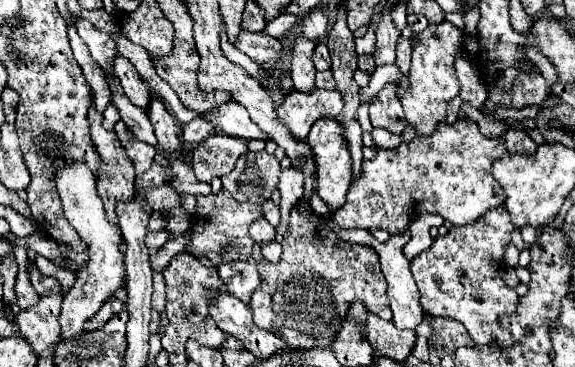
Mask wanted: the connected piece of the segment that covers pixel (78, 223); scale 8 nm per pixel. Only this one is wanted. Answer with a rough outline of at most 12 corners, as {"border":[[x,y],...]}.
{"border":[[85,164],[61,168],[65,218],[91,260],[63,298],[61,338],[83,334],[125,276],[119,228]]}

